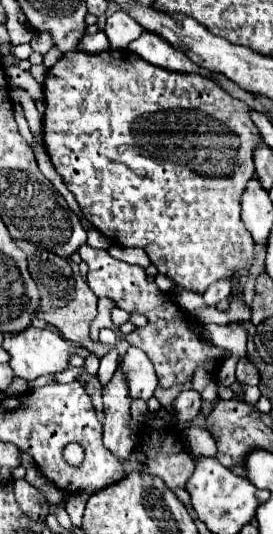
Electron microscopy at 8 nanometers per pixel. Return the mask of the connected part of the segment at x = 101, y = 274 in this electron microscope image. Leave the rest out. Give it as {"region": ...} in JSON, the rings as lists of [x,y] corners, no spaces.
{"region":[[[82,245],[78,253],[82,261],[88,263],[88,285],[92,293],[100,297],[106,295],[112,301],[116,301],[116,305],[122,307],[124,311],[142,313],[148,319],[148,325],[126,335],[126,341],[134,347],[140,347],[150,357],[162,387],[170,387],[174,383],[184,383],[192,379],[194,367],[204,367],[210,373],[216,373],[220,369],[220,361],[216,359],[222,359],[222,351],[218,347],[208,347],[198,337],[194,337],[190,329],[190,317],[172,303],[168,293],[158,291],[156,283],[148,281],[142,267],[118,261],[110,257],[108,251],[94,249],[88,245]]]}

